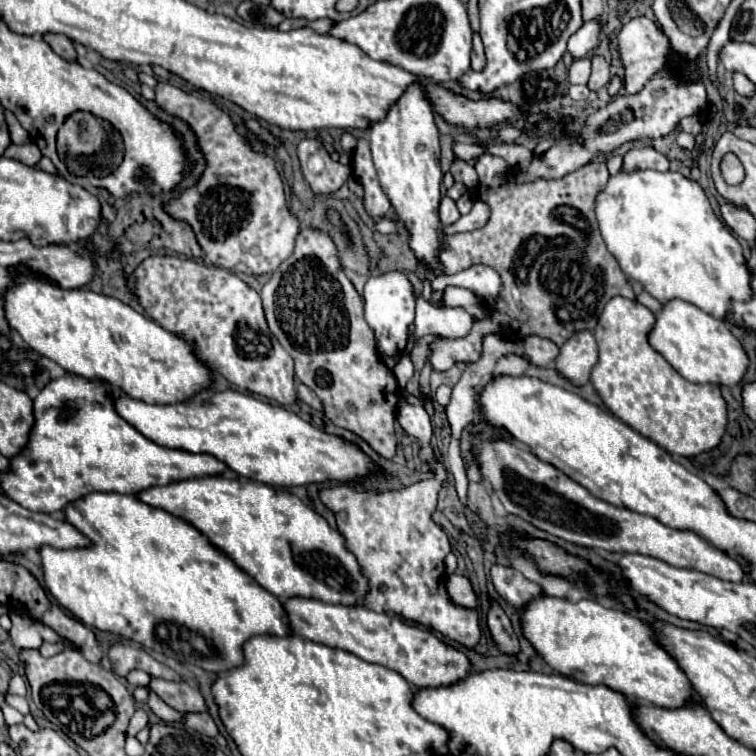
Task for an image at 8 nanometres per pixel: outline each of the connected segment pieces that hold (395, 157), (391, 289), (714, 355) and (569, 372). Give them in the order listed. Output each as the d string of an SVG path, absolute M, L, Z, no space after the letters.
M414 81L406 87L406 91L394 101L386 113L384 119L374 121L368 127L368 141L372 149L372 159L378 171L380 185L384 193L388 195L392 207L398 213L398 219L406 223L410 231L410 247L416 253L418 261L422 263L438 263L438 251L440 251L440 231L438 231L438 205L440 205L440 145L438 145L438 127L434 123L432 105L426 97L426 91L422 83Z
M394 269L386 271L378 277L370 277L364 285L364 311L366 311L366 323L376 335L376 347L380 355L392 355L398 357L406 349L408 341L408 327L414 321L414 307L416 307L416 295L414 287L406 275L406 271Z
M680 299L664 303L656 313L656 323L648 333L648 343L692 383L716 383L730 387L742 381L748 367L748 357L738 339L730 333L728 325Z
M582 331L562 345L560 355L552 367L572 385L586 385L590 381L590 371L596 363L598 347L594 335L590 331Z

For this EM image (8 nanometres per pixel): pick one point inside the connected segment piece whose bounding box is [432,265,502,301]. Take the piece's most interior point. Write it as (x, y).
(483, 280)

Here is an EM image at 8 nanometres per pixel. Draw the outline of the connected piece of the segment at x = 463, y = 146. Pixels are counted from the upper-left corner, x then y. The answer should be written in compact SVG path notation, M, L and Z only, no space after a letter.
M454 141L452 151L454 151L454 155L458 159L464 159L464 161L468 161L468 159L478 157L478 155L484 153L484 149L480 145L470 145L470 143L460 143L460 141Z

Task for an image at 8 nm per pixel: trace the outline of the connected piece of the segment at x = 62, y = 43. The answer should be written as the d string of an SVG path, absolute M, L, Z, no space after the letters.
M44 35L44 41L54 49L56 55L60 55L66 61L76 61L76 51L74 51L74 43L70 39L66 39L66 35Z

